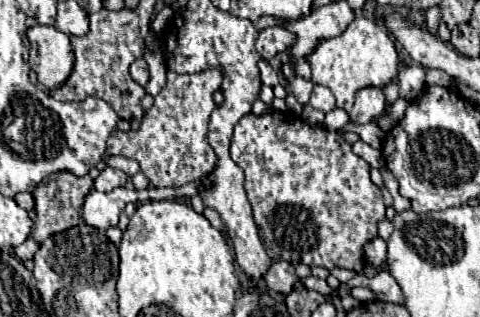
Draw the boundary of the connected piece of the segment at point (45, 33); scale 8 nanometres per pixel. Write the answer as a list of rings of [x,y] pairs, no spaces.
[[[35,26],[27,30],[31,42],[29,64],[37,74],[39,84],[55,90],[65,84],[73,72],[73,50],[69,36],[55,26]]]

